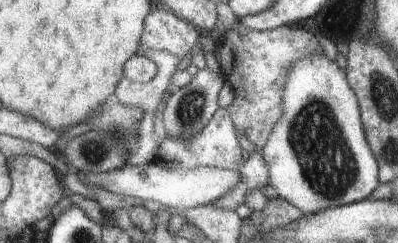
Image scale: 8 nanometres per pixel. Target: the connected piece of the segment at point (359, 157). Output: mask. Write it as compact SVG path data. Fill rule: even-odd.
M325 54L303 55L291 64L283 86L283 114L262 147L269 186L305 214L363 201L380 185L378 160L367 142L361 104L348 81Z

